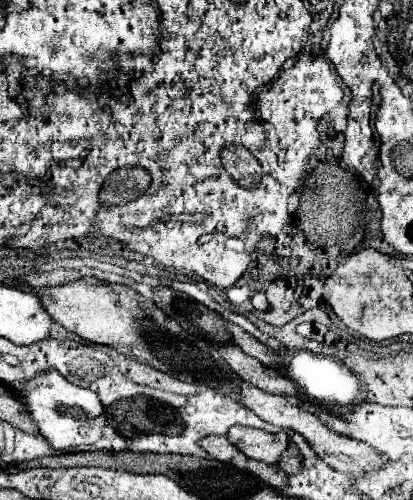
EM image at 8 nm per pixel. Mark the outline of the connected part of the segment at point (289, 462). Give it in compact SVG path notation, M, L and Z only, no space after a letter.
M290 442L290 446L286 448L286 452L280 456L278 466L280 466L288 476L292 476L292 474L296 474L296 472L302 470L302 454L300 454L300 450L296 448L296 444Z

